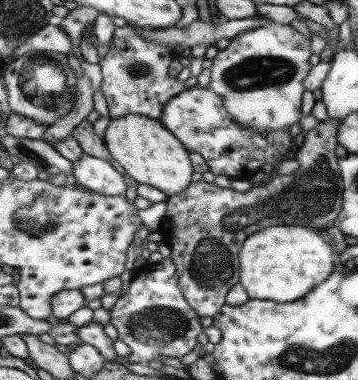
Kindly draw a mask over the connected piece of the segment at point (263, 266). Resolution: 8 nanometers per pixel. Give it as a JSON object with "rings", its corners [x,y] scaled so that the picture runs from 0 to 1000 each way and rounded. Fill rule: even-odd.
{"rings":[[[757,597],[701,618],[670,671],[676,747],[704,787],[779,797],[855,784],[885,750],[908,745],[936,713],[930,650],[874,603],[858,597]]]}

